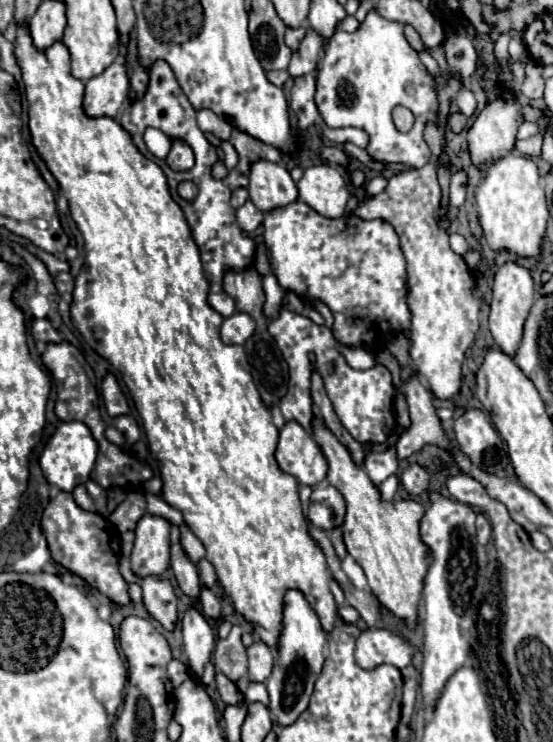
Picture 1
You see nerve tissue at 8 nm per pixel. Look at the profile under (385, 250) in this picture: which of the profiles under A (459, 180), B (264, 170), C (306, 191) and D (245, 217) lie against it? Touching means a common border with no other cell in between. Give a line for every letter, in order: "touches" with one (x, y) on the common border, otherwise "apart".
A: apart
B: touches (281, 207)
C: touches (319, 212)
D: touches (262, 221)

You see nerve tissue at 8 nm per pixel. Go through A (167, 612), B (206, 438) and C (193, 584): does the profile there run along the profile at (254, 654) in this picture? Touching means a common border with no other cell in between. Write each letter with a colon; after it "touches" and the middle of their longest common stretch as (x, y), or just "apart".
A: apart
B: touches (265, 643)
C: apart

